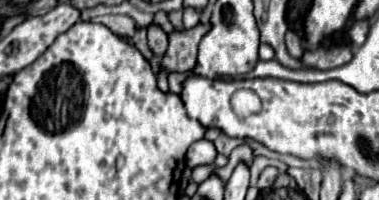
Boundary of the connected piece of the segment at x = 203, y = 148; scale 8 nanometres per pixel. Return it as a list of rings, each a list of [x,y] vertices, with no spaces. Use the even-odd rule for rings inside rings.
[[[201,138],[187,150],[187,166],[195,168],[201,164],[213,164],[215,156],[217,156],[217,150],[215,150],[213,142]]]

